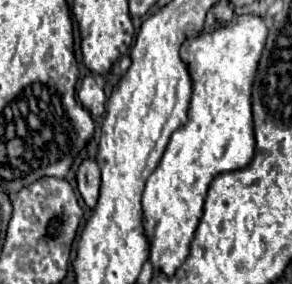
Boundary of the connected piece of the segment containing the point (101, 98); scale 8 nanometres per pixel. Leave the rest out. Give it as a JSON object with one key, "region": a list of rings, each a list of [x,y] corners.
{"region":[[[84,77],[82,87],[78,91],[78,99],[94,117],[96,115],[104,115],[106,95],[104,95],[104,89],[96,83],[94,77]]]}

